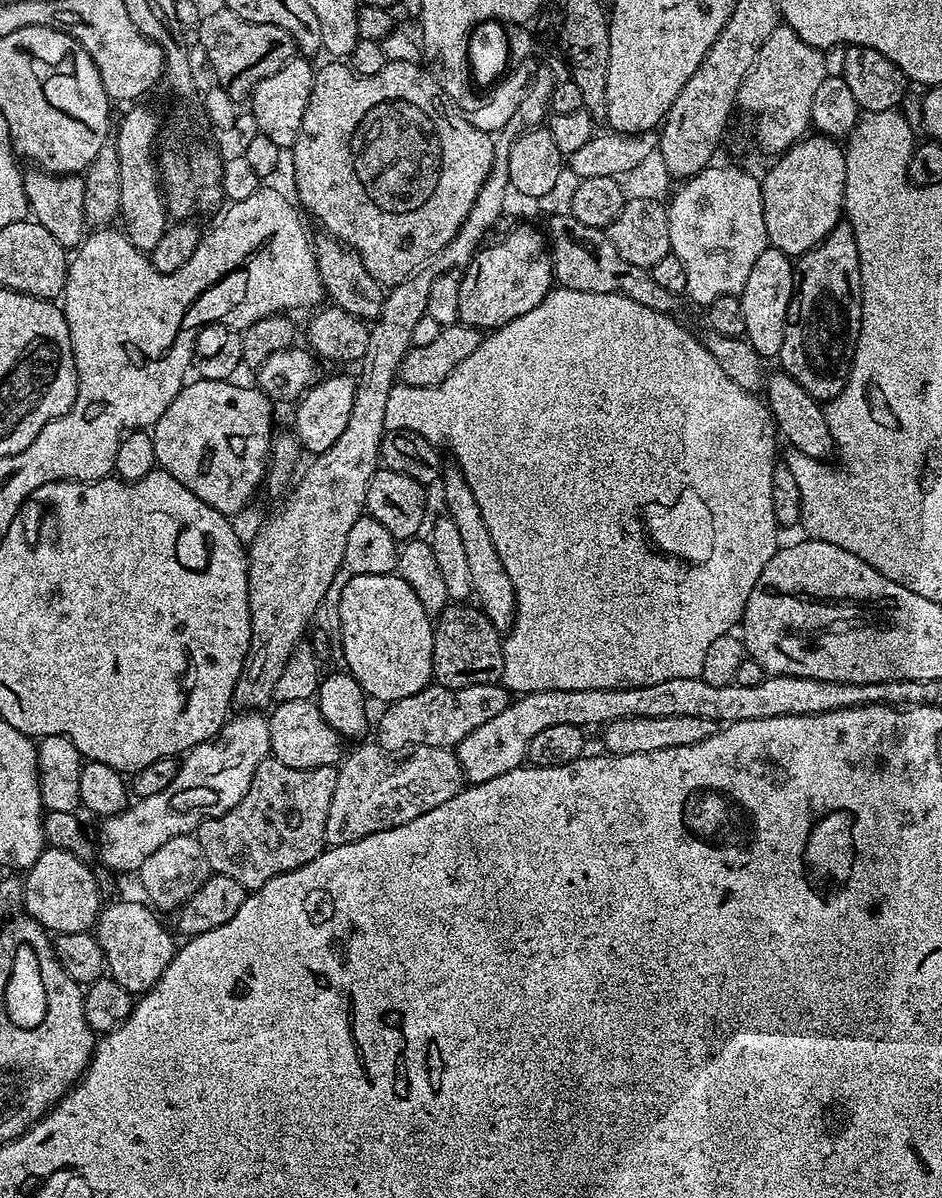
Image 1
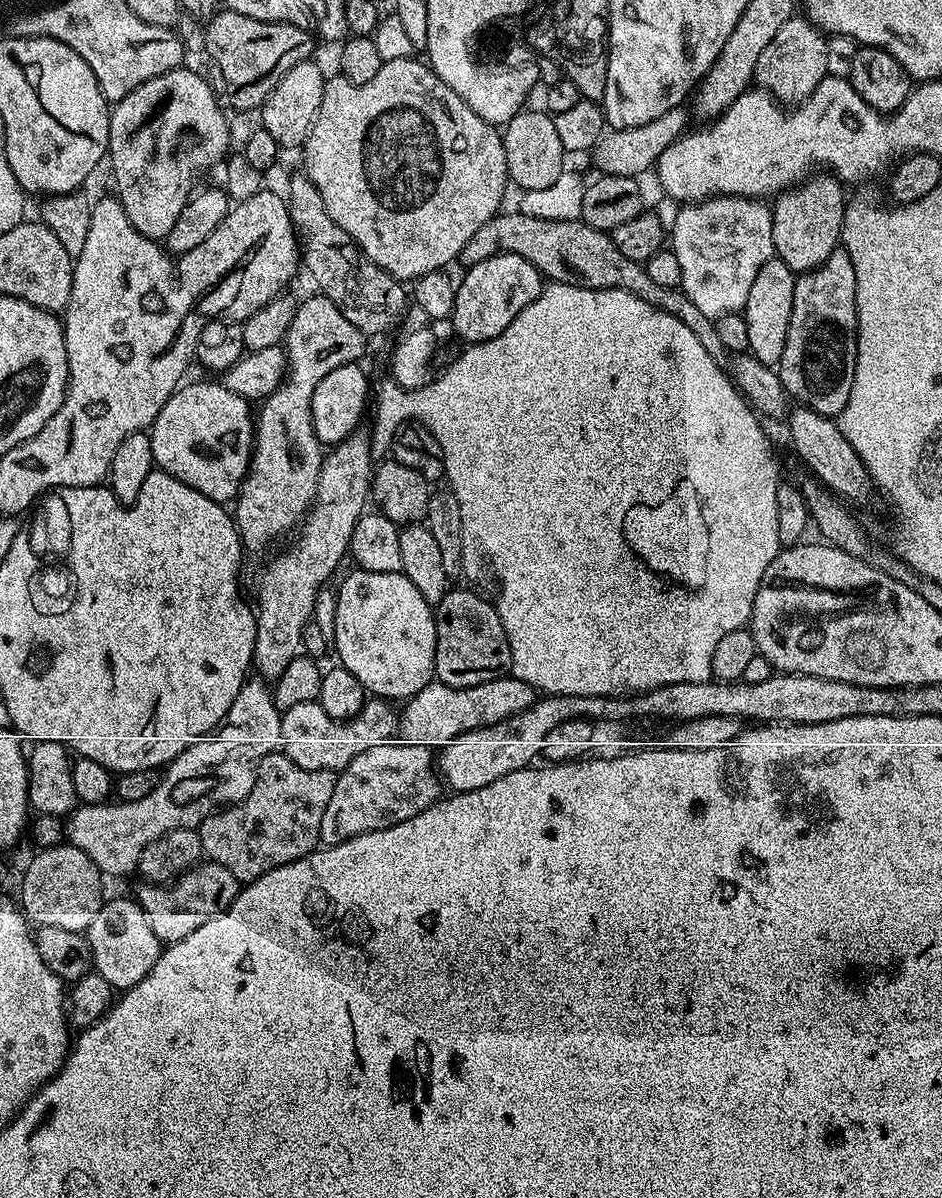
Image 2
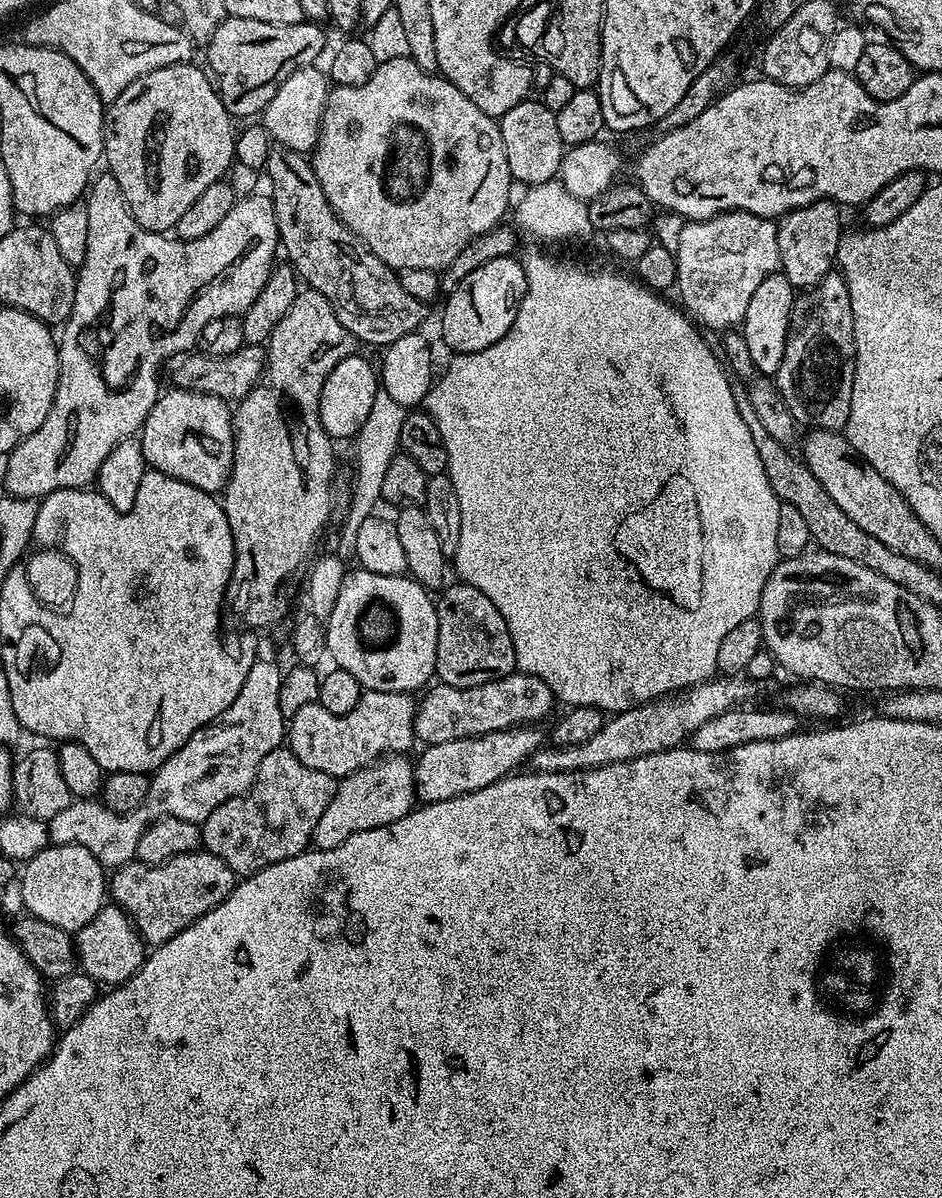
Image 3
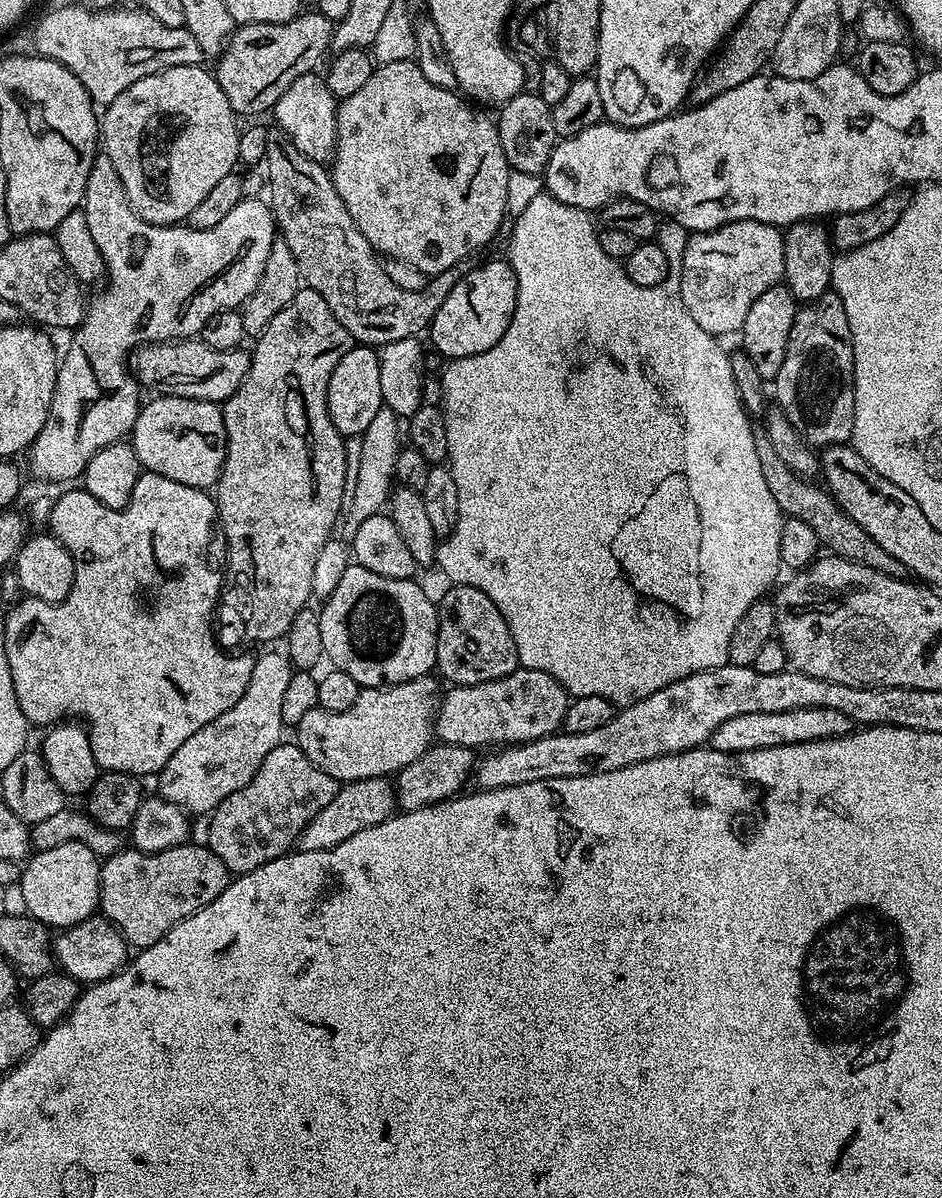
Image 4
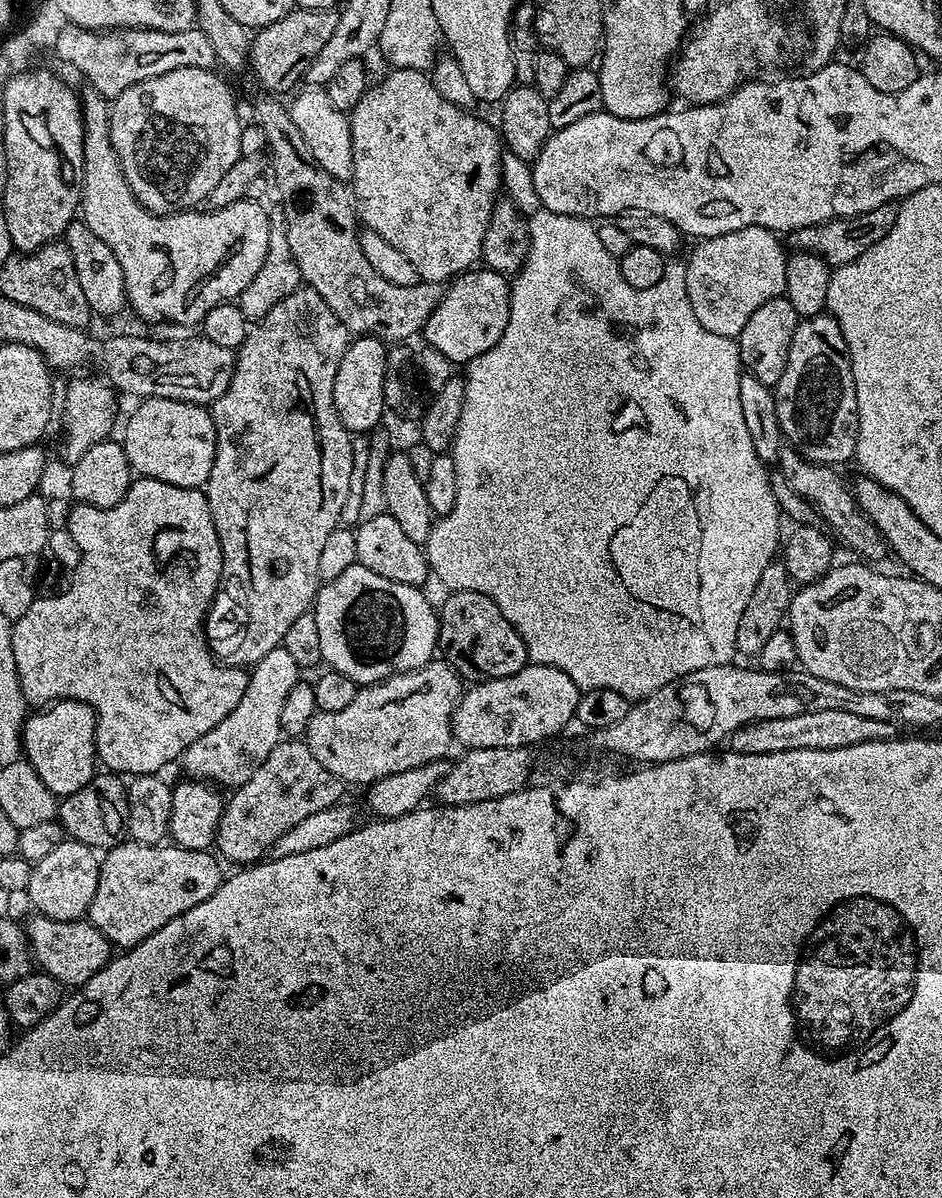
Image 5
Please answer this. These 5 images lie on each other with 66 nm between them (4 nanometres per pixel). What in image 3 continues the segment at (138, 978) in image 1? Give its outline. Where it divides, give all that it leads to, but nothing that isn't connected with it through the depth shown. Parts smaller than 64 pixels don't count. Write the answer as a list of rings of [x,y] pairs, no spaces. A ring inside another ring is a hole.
[[[115,902],[104,907],[75,933],[76,959],[85,974],[100,986],[123,986],[144,964],[146,945],[128,915]]]

